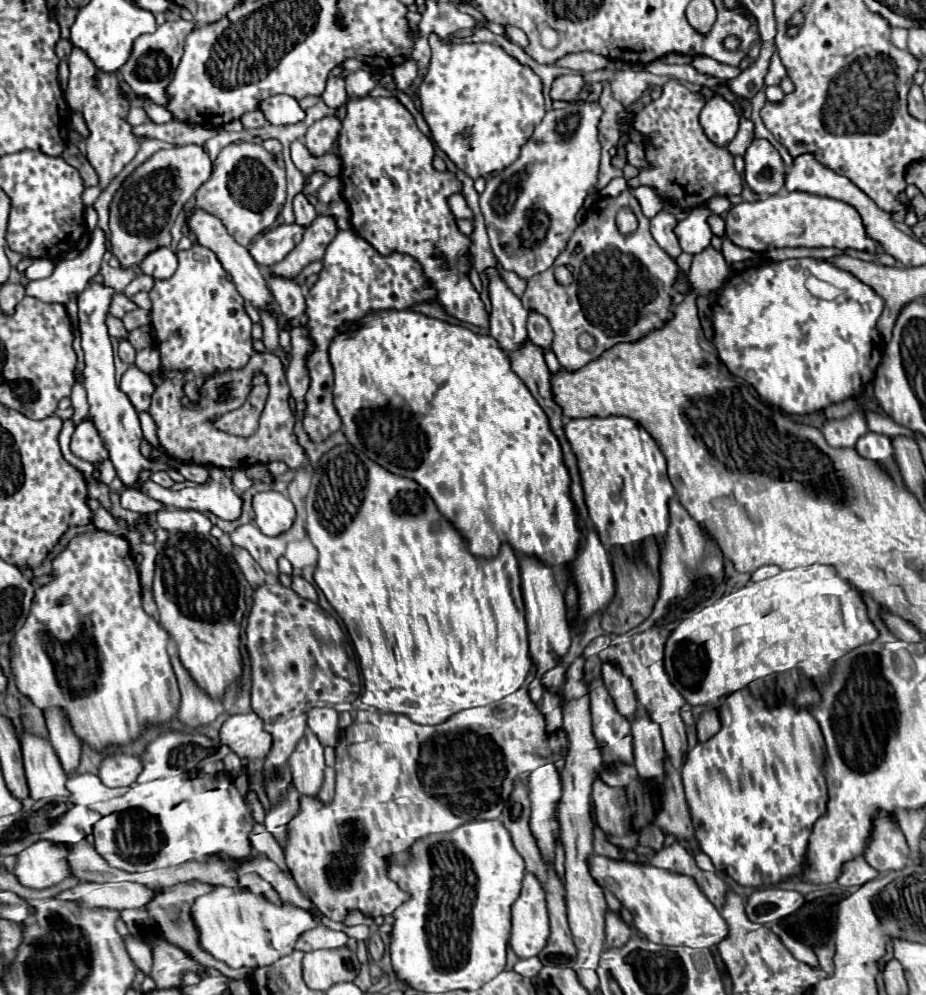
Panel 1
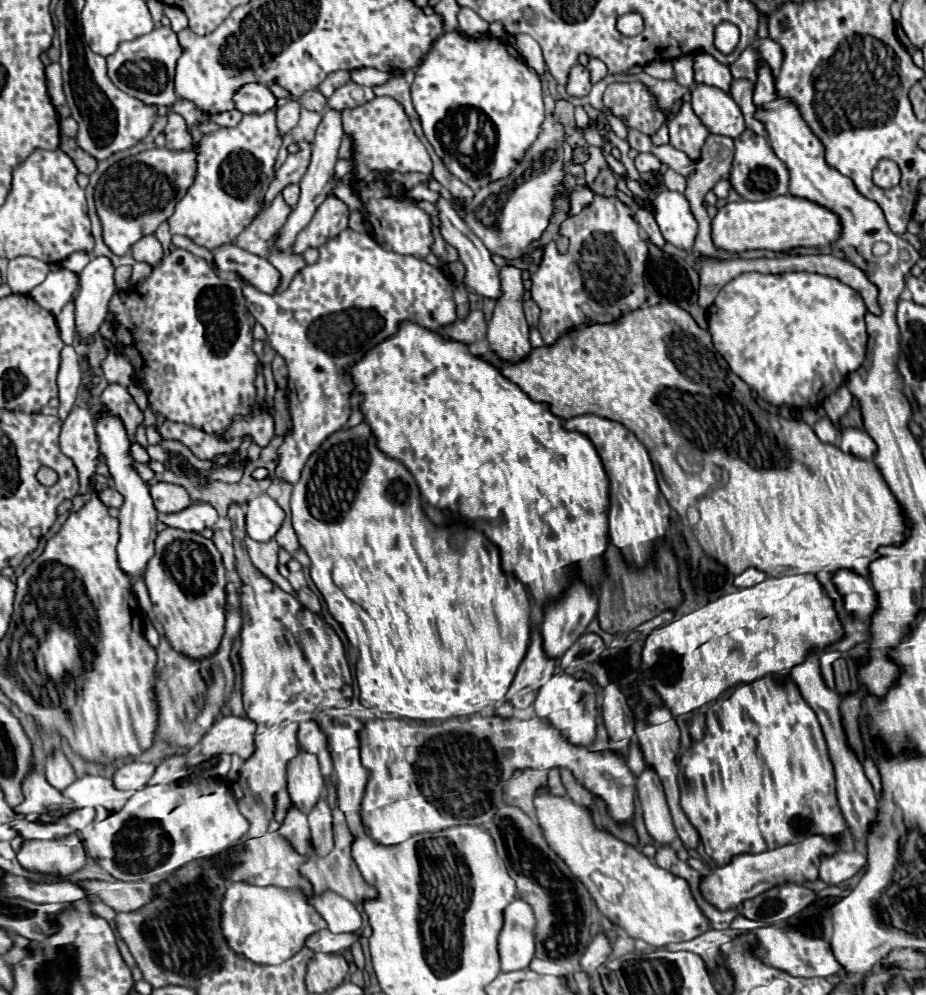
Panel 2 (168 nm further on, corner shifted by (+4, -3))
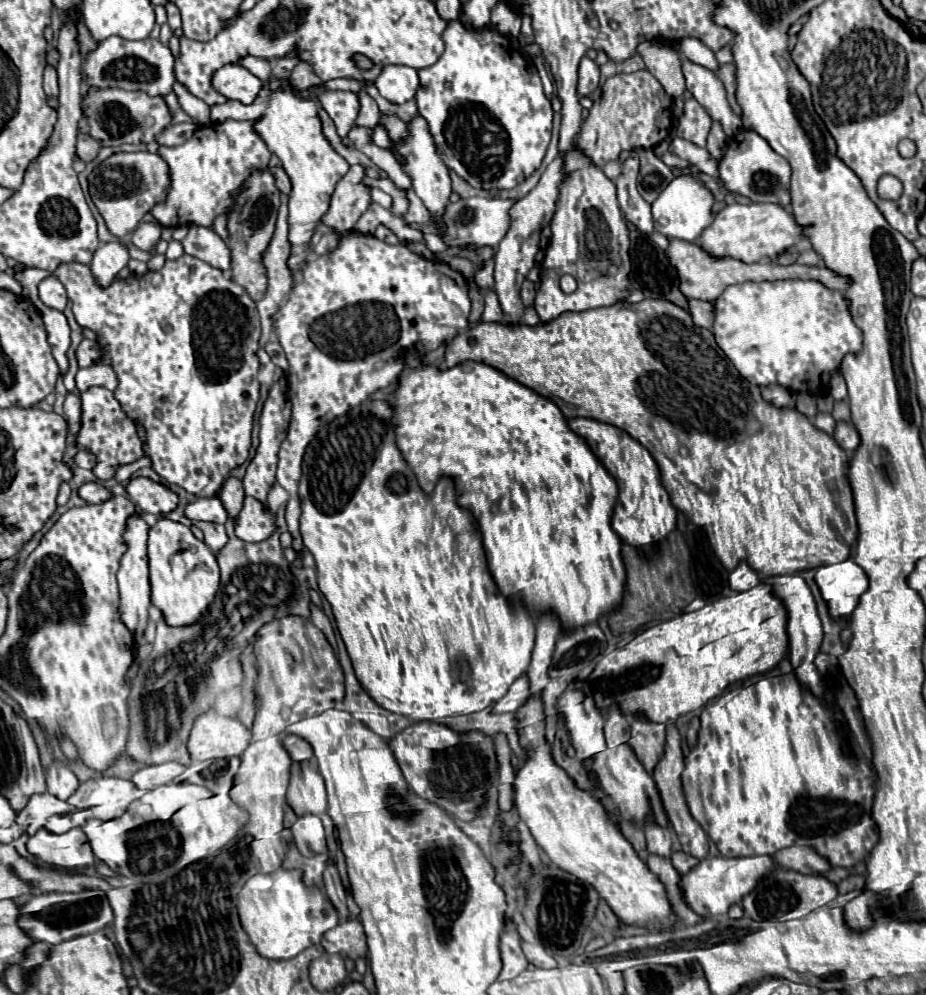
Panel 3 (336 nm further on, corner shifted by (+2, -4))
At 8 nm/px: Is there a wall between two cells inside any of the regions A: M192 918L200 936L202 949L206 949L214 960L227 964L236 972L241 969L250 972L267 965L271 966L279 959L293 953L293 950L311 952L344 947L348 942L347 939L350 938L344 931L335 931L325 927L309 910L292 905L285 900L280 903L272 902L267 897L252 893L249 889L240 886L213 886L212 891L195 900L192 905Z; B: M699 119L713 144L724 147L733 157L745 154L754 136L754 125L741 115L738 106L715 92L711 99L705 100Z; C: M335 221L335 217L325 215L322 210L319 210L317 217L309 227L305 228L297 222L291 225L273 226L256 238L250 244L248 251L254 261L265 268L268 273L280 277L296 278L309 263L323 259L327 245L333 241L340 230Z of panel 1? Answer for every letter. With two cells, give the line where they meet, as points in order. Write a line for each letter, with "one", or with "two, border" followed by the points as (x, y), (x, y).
A: two, border (319, 921), (313, 928), (305, 930), (298, 937), (294, 945), (295, 949)
B: two, border (741, 115), (738, 128), (725, 147)
C: two, border (306, 228), (302, 233), (300, 241), (280, 260), (266, 269)

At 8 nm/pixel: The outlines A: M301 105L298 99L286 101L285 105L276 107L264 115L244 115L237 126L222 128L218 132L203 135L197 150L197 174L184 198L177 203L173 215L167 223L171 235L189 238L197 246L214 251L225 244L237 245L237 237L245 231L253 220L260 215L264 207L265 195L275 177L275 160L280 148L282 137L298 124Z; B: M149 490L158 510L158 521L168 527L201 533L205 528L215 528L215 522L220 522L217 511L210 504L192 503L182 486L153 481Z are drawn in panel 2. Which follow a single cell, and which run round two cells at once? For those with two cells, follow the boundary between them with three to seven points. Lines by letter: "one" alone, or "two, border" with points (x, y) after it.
A: two, border (276, 109), (275, 125), (281, 137)
B: two, border (192, 503), (179, 511), (158, 513)

